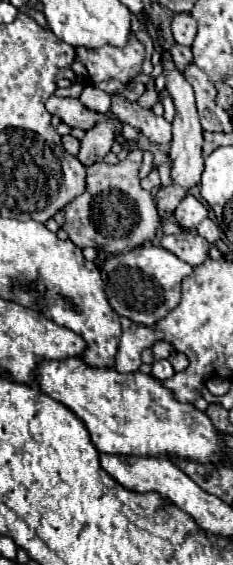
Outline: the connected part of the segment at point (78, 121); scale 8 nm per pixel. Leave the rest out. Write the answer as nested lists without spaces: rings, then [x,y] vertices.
[[[52,95],[46,101],[46,109],[50,115],[58,115],[64,123],[68,123],[70,127],[80,127],[84,131],[92,129],[100,119],[104,119],[102,113],[94,113],[88,111],[78,99],[74,97],[56,97]]]

